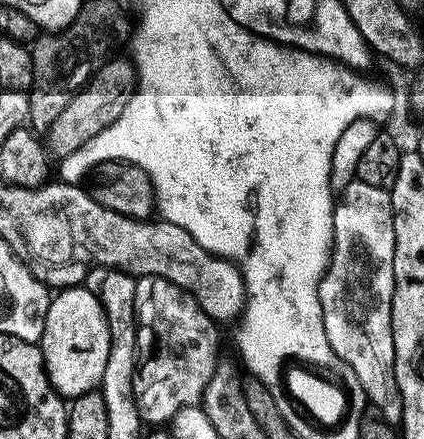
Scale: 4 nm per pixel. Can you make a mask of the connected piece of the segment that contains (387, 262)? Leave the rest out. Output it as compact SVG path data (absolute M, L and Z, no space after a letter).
M355 178L337 196L334 205L334 246L332 256L318 286L324 329L337 355L350 366L362 386L369 406L380 409L388 422L402 422L402 398L394 372L394 342L392 341L392 297L394 296L394 210L387 189L364 185Z

